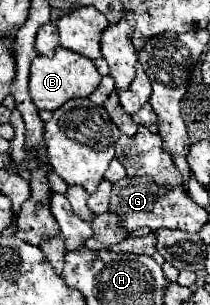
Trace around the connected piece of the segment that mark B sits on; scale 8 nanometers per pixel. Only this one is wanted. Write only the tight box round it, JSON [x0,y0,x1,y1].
[29,47,101,111]

